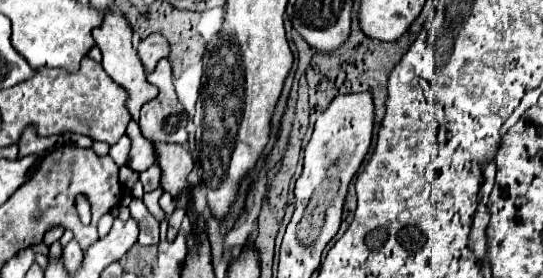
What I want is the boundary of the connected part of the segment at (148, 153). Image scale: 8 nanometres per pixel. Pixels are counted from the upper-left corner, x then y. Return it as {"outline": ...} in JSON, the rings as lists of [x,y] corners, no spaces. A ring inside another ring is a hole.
{"outline":[[[131,120],[127,126],[125,134],[131,137],[133,145],[131,145],[131,161],[127,165],[131,165],[131,169],[135,169],[137,173],[149,169],[155,163],[155,147],[149,139],[145,139],[141,135],[141,130],[137,122]]]}

